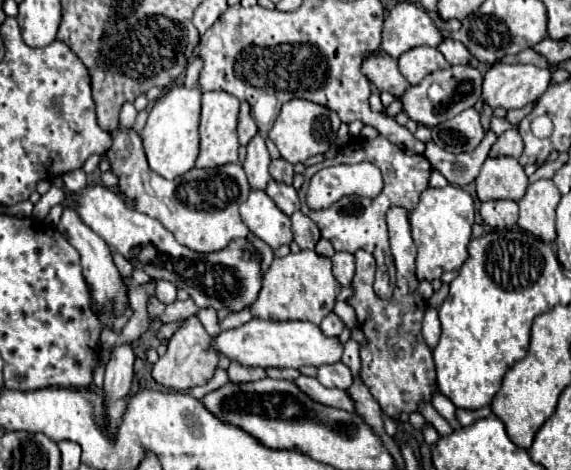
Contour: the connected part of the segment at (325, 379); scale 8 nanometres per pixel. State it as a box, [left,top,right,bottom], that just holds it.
[317,361,353,389]

